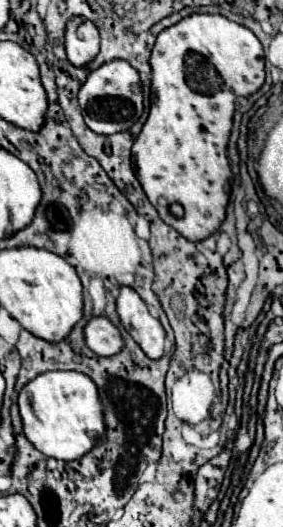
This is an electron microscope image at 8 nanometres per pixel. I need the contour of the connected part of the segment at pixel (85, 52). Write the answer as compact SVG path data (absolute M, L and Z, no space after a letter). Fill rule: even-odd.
M73 16L67 22L65 48L67 48L67 58L75 66L85 66L87 62L91 62L99 52L97 26L85 16Z

